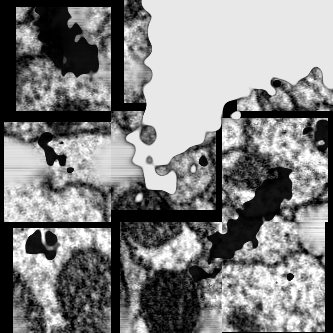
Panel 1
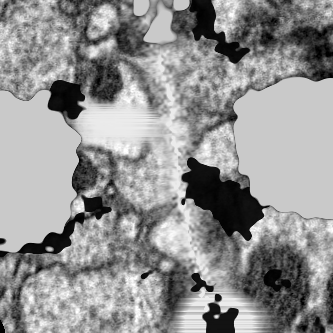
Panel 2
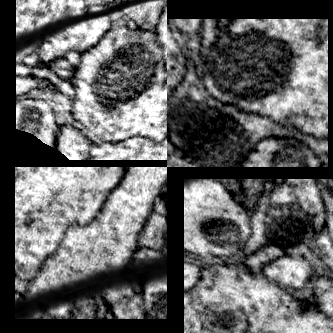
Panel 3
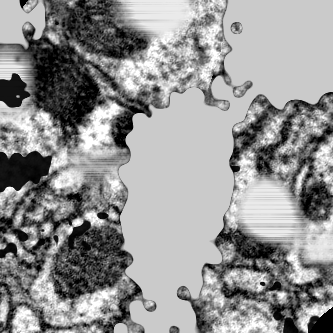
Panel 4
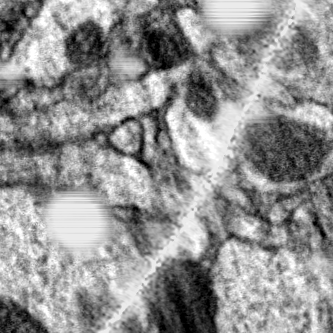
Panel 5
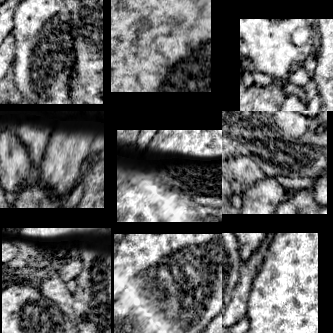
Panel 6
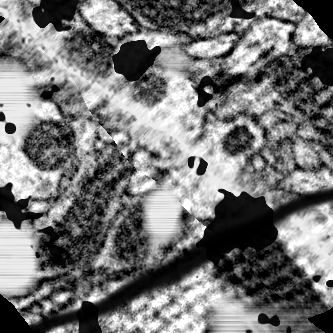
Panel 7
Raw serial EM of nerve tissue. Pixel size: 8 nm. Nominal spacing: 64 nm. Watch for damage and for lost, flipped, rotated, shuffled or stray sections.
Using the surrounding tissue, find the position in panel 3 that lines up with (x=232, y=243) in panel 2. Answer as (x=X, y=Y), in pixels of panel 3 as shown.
(x=291, y=122)

